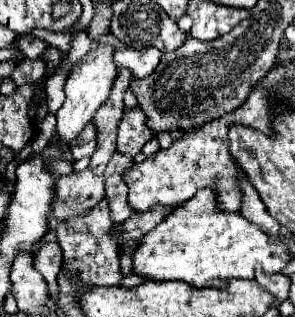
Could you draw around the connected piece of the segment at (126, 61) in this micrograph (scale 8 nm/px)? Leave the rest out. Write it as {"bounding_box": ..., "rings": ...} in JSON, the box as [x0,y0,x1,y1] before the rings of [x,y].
{"bounding_box":[114,48,162,78],"rings":[[[122,48],[122,50],[116,50],[114,62],[118,66],[128,68],[134,78],[146,78],[158,66],[160,56],[162,56],[162,52],[158,52],[156,48],[142,48],[142,50]]]}

